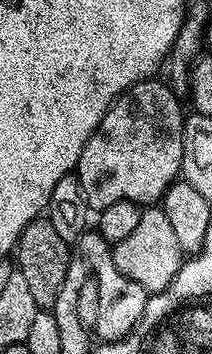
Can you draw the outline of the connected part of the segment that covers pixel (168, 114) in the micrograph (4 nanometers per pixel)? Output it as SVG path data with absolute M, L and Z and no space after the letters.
M159 79L138 81L126 89L111 105L111 110L101 119L97 131L85 143L77 166L81 191L87 200L87 208L98 211L109 203L132 201L144 207L162 202L165 191L180 176L183 168L183 123L185 112L179 106L180 98L170 84L162 85Z

